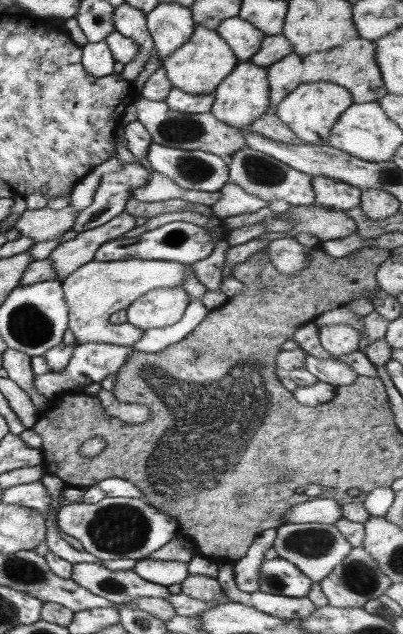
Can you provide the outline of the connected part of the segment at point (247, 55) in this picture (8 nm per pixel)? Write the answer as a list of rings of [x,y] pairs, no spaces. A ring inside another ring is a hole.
[[[238,16],[222,20],[215,31],[239,61],[249,61],[254,54],[257,54],[265,35],[250,22]]]

